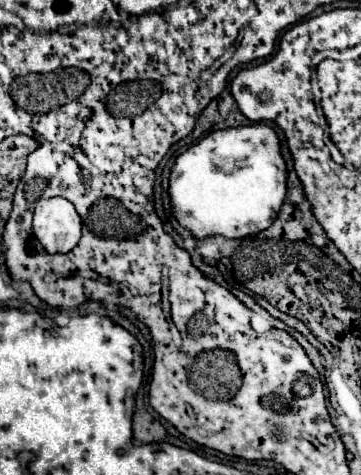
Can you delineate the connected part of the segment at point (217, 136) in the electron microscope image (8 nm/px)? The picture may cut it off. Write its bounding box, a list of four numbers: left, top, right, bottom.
[170,124,288,238]

